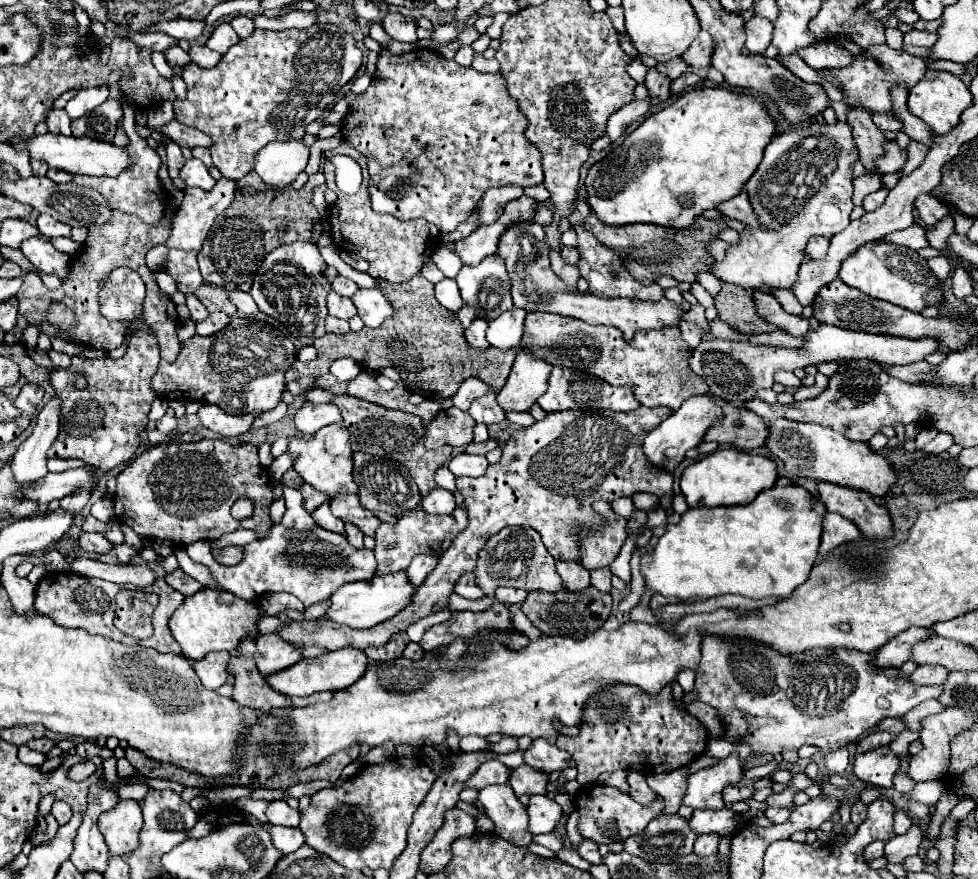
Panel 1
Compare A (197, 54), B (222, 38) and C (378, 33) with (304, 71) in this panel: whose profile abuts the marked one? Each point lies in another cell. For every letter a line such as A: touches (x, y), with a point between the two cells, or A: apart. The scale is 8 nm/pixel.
A: touches (207, 67)
B: touches (231, 46)
C: apart

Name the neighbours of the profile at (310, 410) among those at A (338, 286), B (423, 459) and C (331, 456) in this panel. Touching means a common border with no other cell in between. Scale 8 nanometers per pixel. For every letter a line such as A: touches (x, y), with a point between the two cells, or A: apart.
A: apart
B: touches (339, 410)
C: touches (327, 425)

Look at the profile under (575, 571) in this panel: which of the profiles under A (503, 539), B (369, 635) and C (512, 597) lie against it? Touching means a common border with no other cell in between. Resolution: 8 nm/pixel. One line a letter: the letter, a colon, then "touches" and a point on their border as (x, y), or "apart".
A: touches (559, 575)
B: touches (567, 559)
C: apart

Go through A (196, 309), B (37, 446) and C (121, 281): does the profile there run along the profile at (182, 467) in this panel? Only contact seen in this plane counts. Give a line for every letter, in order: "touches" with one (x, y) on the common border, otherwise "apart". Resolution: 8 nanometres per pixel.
A: apart
B: apart
C: apart

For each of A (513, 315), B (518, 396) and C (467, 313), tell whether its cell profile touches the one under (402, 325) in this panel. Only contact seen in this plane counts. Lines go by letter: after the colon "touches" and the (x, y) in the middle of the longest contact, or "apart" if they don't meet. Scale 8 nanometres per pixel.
A: touches (502, 350)
B: touches (508, 372)
C: touches (459, 321)

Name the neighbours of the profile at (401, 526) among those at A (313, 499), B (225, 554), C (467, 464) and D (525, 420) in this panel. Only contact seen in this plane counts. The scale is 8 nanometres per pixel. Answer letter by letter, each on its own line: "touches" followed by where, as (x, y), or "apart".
A: apart
B: apart
C: apart
D: apart

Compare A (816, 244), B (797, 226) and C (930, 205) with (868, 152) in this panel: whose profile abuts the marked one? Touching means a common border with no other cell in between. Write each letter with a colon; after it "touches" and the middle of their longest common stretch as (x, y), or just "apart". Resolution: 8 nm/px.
A: apart
B: touches (854, 140)
C: apart

